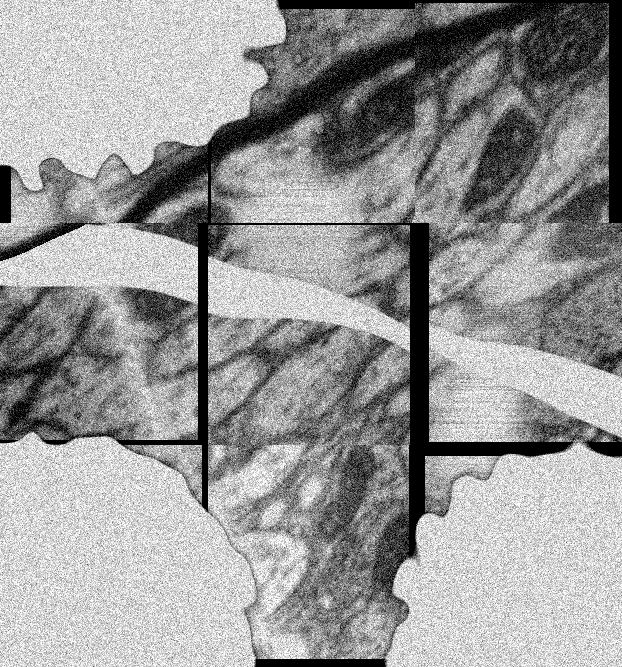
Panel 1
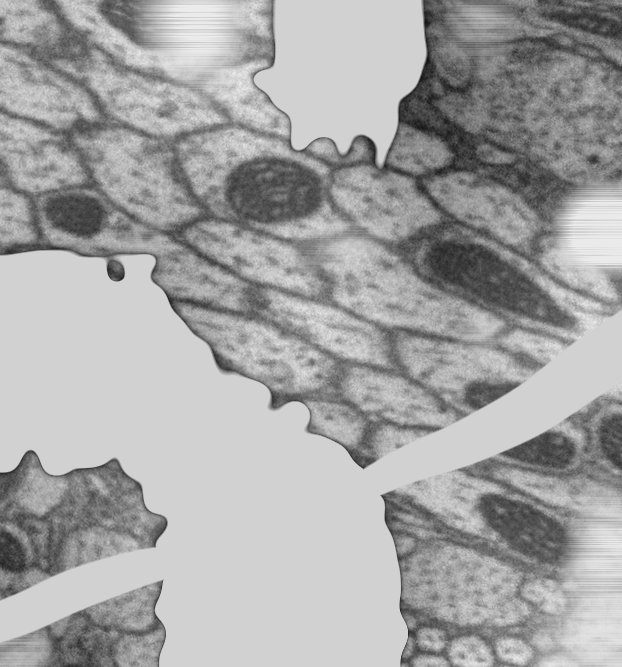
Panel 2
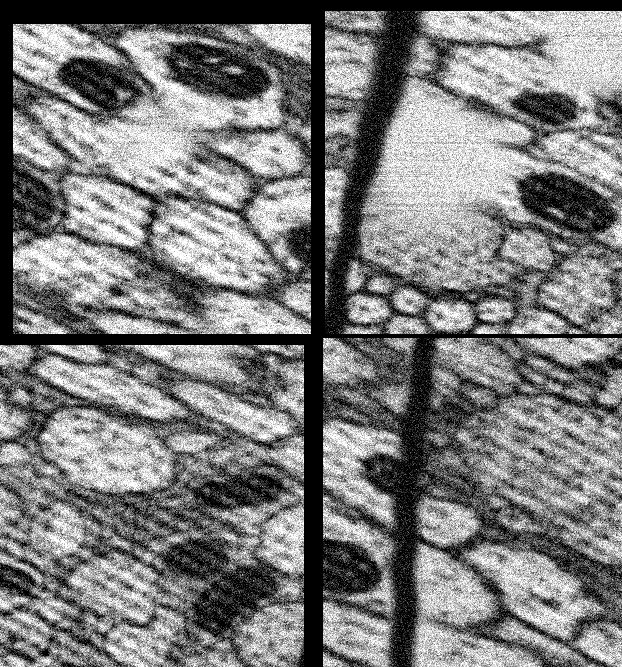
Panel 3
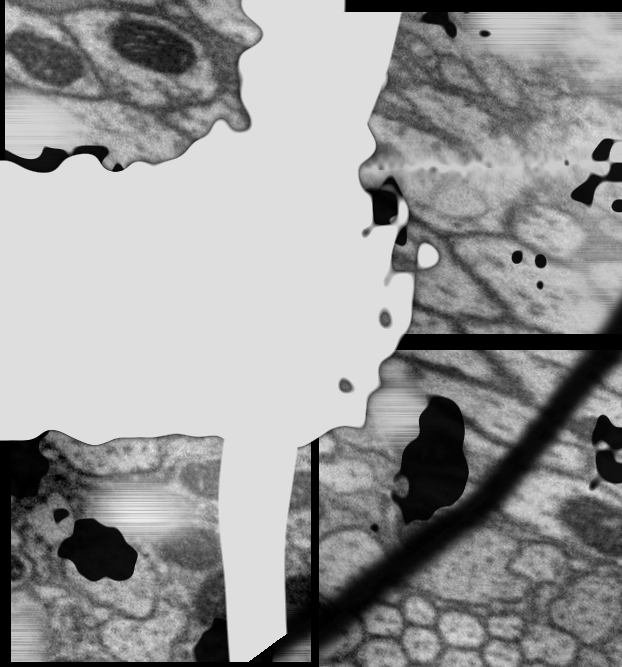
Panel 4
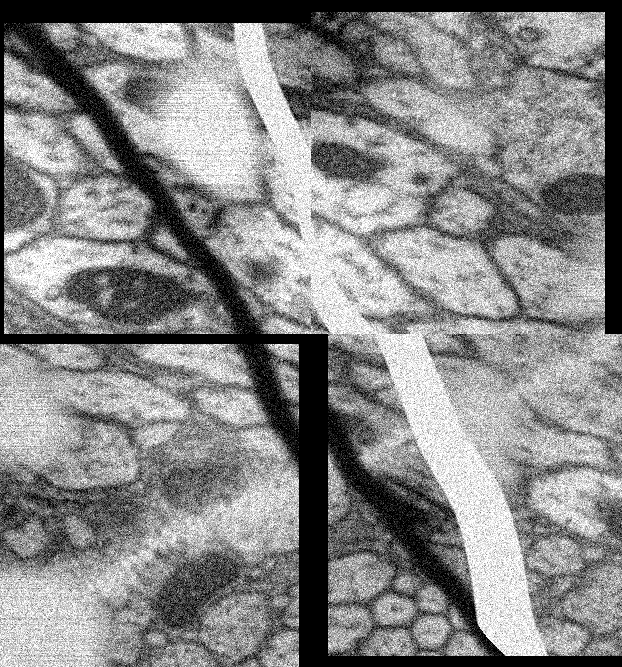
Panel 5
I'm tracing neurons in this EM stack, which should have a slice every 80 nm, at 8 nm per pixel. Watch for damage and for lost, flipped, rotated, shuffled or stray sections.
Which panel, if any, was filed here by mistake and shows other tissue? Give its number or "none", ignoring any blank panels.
none

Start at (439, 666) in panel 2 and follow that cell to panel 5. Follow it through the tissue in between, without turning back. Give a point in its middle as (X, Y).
(431, 633)

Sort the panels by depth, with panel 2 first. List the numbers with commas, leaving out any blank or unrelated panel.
2, 1, 3, 4, 5

